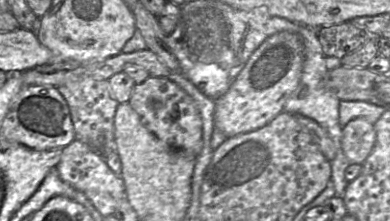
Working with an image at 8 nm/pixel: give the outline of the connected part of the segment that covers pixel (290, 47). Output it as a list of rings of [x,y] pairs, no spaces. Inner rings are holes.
[[[282,31],[268,37],[253,52],[243,69],[237,75],[228,91],[215,101],[214,126],[226,138],[257,130],[272,119],[282,110],[289,97],[298,87],[303,69],[303,42],[297,33]]]

